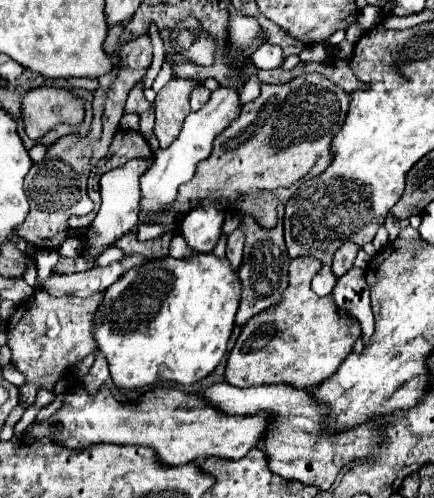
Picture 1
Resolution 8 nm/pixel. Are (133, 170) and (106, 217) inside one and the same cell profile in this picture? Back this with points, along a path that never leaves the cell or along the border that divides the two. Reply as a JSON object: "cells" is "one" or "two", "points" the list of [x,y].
{"cells":"one","points":[[122,194]]}

